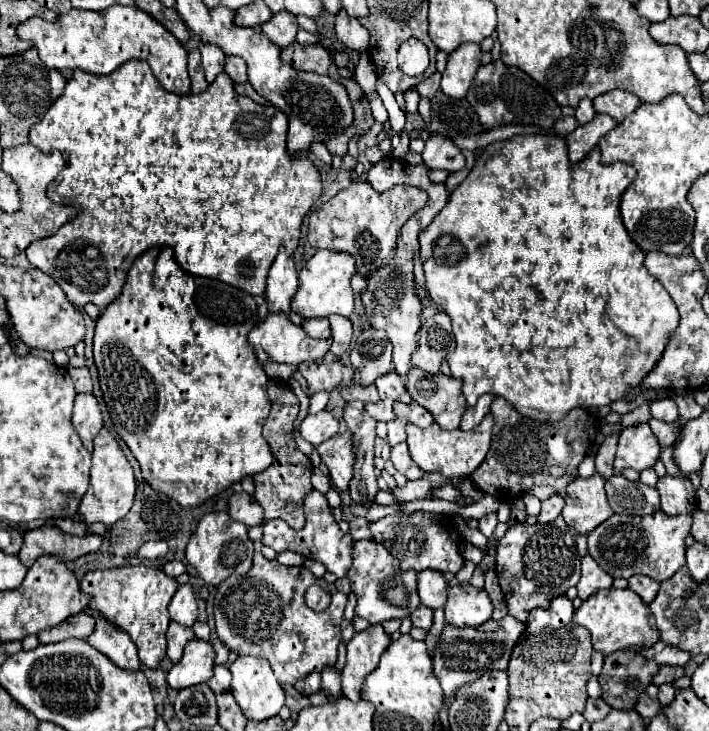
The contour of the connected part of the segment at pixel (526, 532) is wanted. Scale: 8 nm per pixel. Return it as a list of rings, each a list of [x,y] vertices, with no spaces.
[[[563,516],[549,524],[515,524],[497,546],[497,580],[505,594],[507,610],[519,622],[525,622],[533,608],[549,608],[551,600],[575,586],[581,576],[581,558],[587,554],[587,536],[575,532]]]

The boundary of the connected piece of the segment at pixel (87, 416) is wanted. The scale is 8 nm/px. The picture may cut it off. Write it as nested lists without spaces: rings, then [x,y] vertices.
[[[77,394],[73,408],[73,426],[79,432],[85,448],[93,452],[93,438],[103,426],[101,410],[93,394]]]

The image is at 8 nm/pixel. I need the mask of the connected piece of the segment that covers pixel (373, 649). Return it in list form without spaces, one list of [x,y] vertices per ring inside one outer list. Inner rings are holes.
[[[381,624],[369,626],[367,630],[355,632],[347,644],[347,662],[341,672],[343,696],[357,702],[361,698],[361,686],[365,676],[379,664],[379,656],[391,644],[391,634]]]

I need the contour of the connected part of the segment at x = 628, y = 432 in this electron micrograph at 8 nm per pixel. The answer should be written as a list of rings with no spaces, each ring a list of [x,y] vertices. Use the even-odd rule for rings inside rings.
[[[649,424],[623,428],[615,454],[615,470],[633,468],[637,472],[655,466],[659,458],[659,442]]]

